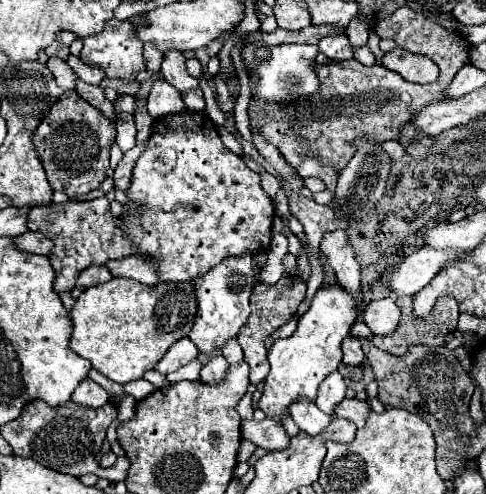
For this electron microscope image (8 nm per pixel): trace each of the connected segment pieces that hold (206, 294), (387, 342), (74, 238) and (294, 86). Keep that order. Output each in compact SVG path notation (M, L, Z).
M243 256L243 260L227 258L195 280L197 314L195 314L195 324L189 332L189 338L199 352L217 354L229 338L237 336L239 328L249 318L249 312L251 312L249 296L255 282L257 282L257 272L251 264L251 256Z
M407 296L397 298L397 304L403 312L397 332L393 332L391 336L381 336L381 338L375 336L371 340L377 348L387 350L389 354L401 356L413 344L441 346L445 344L445 336L453 334L457 328L459 310L457 310L457 302L451 300L451 296L439 300L439 304L435 304L437 308L431 310L431 316L427 316L427 320L419 320L419 324L411 320L411 298Z
M105 196L95 198L91 202L67 202L67 204L51 204L47 208L31 208L27 216L29 230L43 232L51 242L51 266L55 270L55 292L73 290L75 280L81 270L93 266L93 264L105 264L113 258L125 258L135 252L135 246L127 242L127 238L121 232L119 218L109 214L109 200Z
M251 44L243 50L243 56L245 56L245 62L247 62L247 70L253 70L259 74L259 82L255 86L255 94L265 98L265 100L273 100L273 102L285 102L289 98L299 98L299 96L305 96L305 94L311 94L319 88L319 82L317 82L317 76L313 72L313 62L315 62L315 56L319 52L317 46L311 46L311 44L281 44L281 46L273 46L269 48L269 58L263 62L263 64L257 64L255 66L255 46L261 46L261 44Z

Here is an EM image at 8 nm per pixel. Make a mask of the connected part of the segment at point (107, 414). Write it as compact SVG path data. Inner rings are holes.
M39 400L35 404L27 404L23 408L23 416L19 420L13 420L11 424L5 424L1 428L3 438L11 444L13 454L33 458L39 464L59 470L63 474L81 478L85 474L101 474L101 466L97 464L95 456L101 450L101 442L105 438L107 426L117 418L117 408L109 402L103 408L83 408L73 402L67 402L63 408L51 408Z

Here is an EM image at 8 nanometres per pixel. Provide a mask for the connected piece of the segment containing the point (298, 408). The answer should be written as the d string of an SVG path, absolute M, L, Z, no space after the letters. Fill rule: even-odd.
M301 400L301 402L291 404L289 412L291 412L291 418L295 420L295 424L311 436L321 434L331 422L331 416L327 416L323 410L319 410L315 406L315 402L311 402L311 400Z

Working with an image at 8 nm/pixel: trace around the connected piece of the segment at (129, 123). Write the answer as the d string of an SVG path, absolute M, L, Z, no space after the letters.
M117 114L117 146L121 148L121 152L127 152L135 146L135 118L133 114Z

